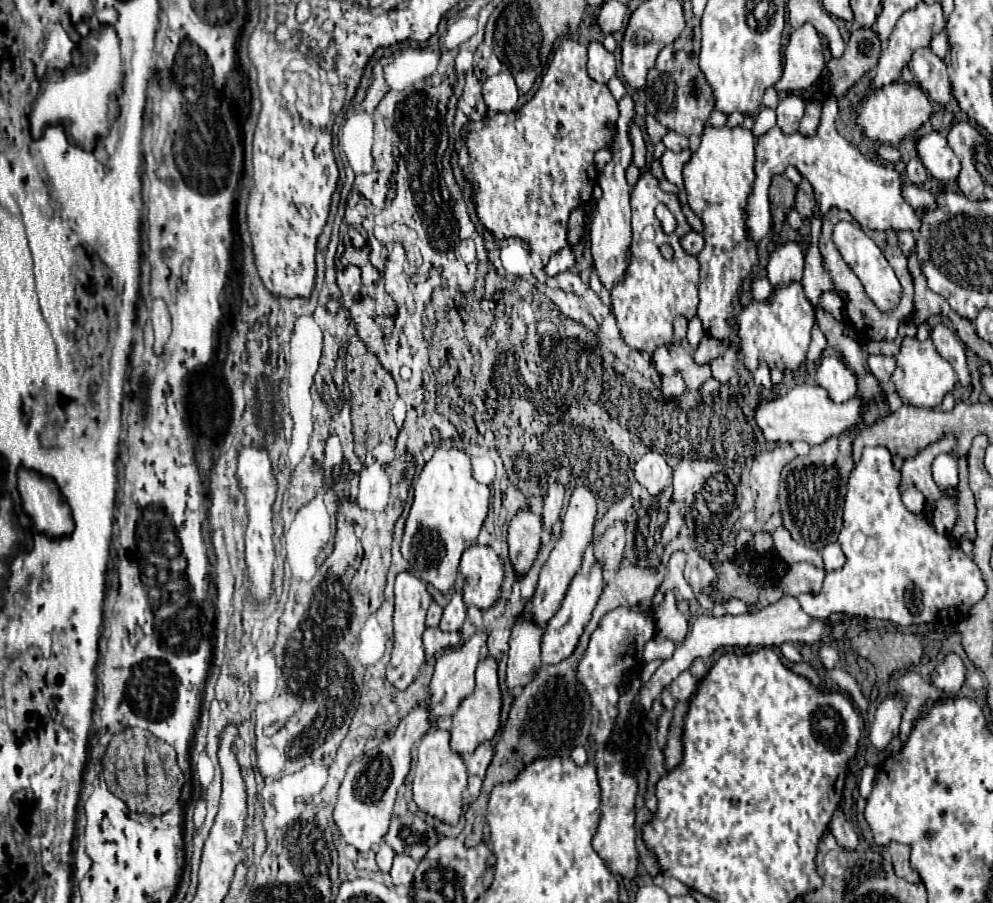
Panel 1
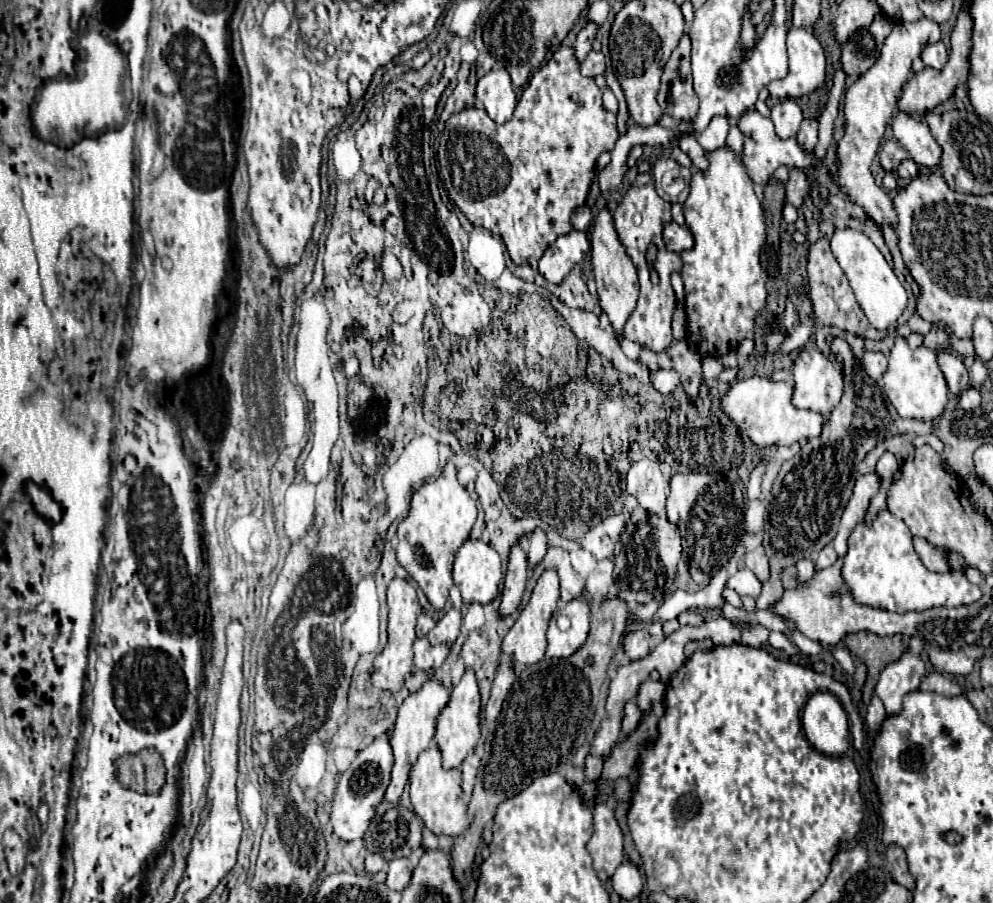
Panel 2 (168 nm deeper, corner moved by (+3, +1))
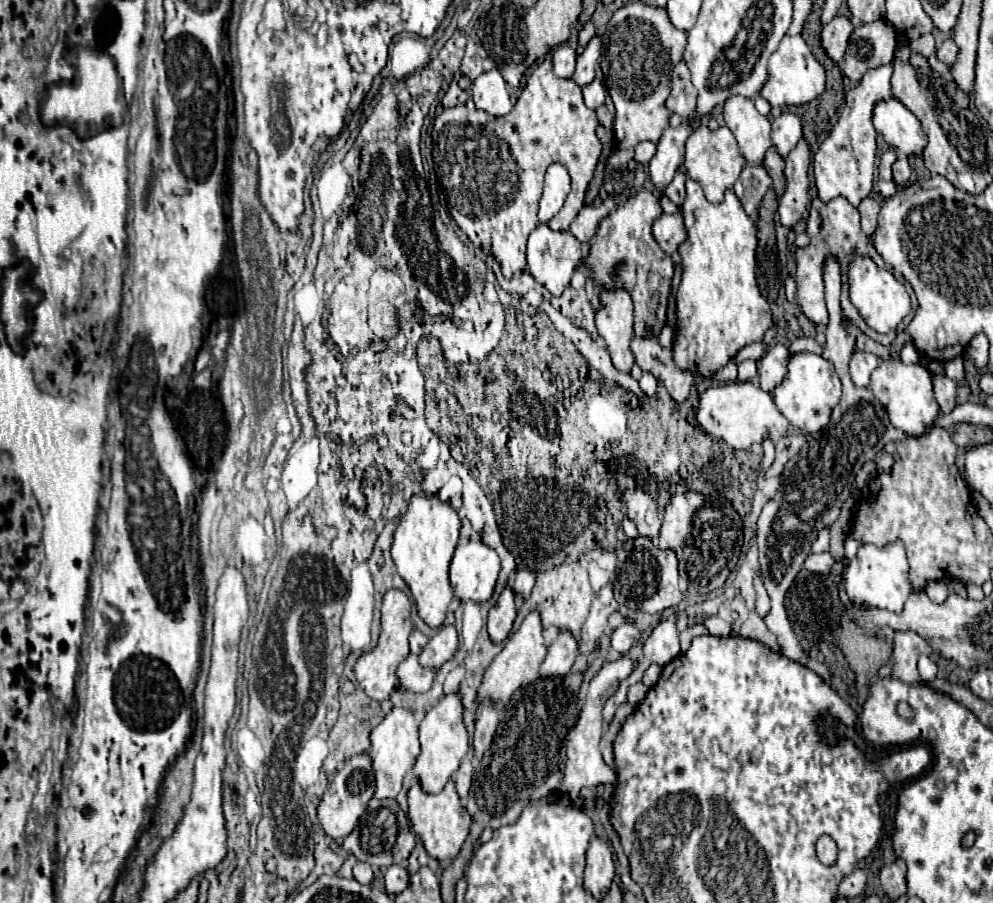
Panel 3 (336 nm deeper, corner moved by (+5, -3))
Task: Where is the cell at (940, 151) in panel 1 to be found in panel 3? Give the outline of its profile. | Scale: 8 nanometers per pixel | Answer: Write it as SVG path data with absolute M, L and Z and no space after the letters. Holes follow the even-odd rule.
M882 99L874 105L874 127L884 141L904 155L922 155L926 133L916 115L898 99Z

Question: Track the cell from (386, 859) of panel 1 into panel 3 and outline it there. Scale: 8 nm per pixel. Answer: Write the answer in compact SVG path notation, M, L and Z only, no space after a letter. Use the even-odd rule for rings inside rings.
M356 863L354 867L354 879L362 885L368 885L372 881L372 867L368 863Z

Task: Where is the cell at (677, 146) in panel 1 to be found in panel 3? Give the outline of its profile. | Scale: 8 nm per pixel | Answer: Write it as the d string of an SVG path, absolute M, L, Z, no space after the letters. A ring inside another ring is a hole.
M702 123L686 139L684 165L688 169L688 177L702 185L706 199L710 203L720 203L724 199L724 193L732 189L736 179L740 177L740 171L746 167L746 159L742 159L742 153L738 151L738 143L726 125L718 127L716 131L710 131L708 125Z

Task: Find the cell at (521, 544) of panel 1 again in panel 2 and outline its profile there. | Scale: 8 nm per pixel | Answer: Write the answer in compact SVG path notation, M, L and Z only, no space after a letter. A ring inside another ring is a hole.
M514 543L508 557L508 571L504 577L500 615L510 615L516 611L526 583L528 583L528 553L520 543Z

